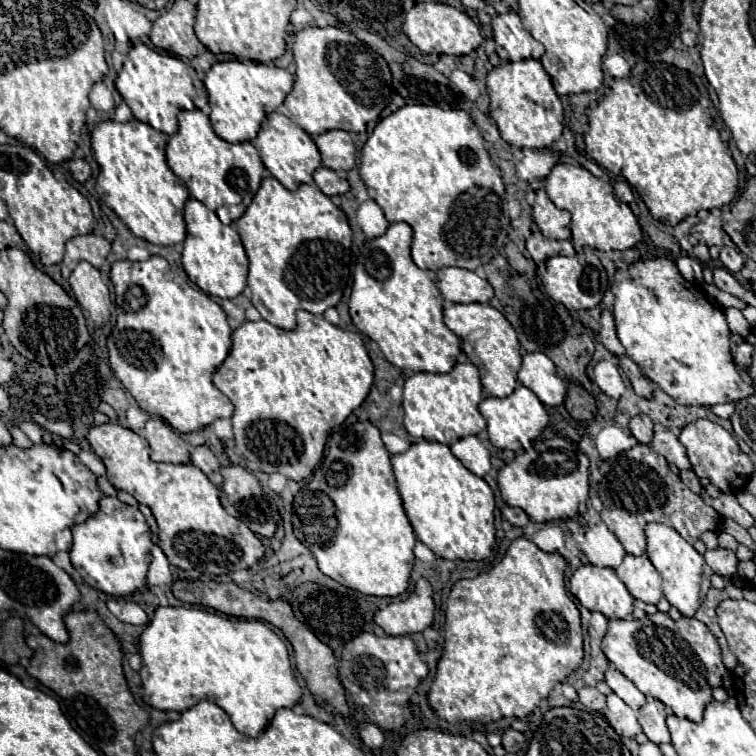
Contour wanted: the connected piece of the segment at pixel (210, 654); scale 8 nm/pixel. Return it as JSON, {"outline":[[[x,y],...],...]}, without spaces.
{"outline":[[[160,606],[156,608],[152,622],[140,634],[138,650],[142,656],[138,674],[142,678],[144,702],[156,710],[184,712],[194,704],[208,700],[226,710],[238,732],[258,738],[278,708],[292,708],[302,698],[302,688],[294,678],[286,644],[260,620],[226,618],[200,608]]]}

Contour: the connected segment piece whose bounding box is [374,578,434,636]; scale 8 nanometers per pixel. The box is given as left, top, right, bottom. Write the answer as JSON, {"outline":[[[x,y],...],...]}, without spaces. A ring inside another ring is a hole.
{"outline":[[[420,578],[416,590],[406,598],[406,602],[392,602],[374,614],[374,622],[390,636],[422,632],[434,620],[434,600],[432,586],[428,580]]]}

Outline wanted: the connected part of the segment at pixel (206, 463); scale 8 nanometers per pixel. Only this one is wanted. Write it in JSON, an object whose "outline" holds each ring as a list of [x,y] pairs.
{"outline":[[[196,446],[192,450],[192,464],[198,466],[212,484],[222,486],[222,474],[220,474],[220,462],[218,458],[212,454],[212,450],[208,446]]]}

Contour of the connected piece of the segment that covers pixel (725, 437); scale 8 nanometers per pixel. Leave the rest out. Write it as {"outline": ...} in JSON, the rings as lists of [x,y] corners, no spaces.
{"outline":[[[694,420],[692,424],[688,424],[680,430],[678,440],[684,444],[686,456],[692,464],[692,470],[696,472],[696,476],[698,478],[708,478],[710,484],[716,486],[721,493],[736,493],[737,491],[731,491],[736,490],[732,488],[738,488],[734,486],[734,481],[740,478],[743,480],[743,485],[745,485],[746,480],[748,481],[755,470],[750,457],[746,453],[740,452],[736,440],[732,438],[732,434],[726,432],[716,422]]]}

